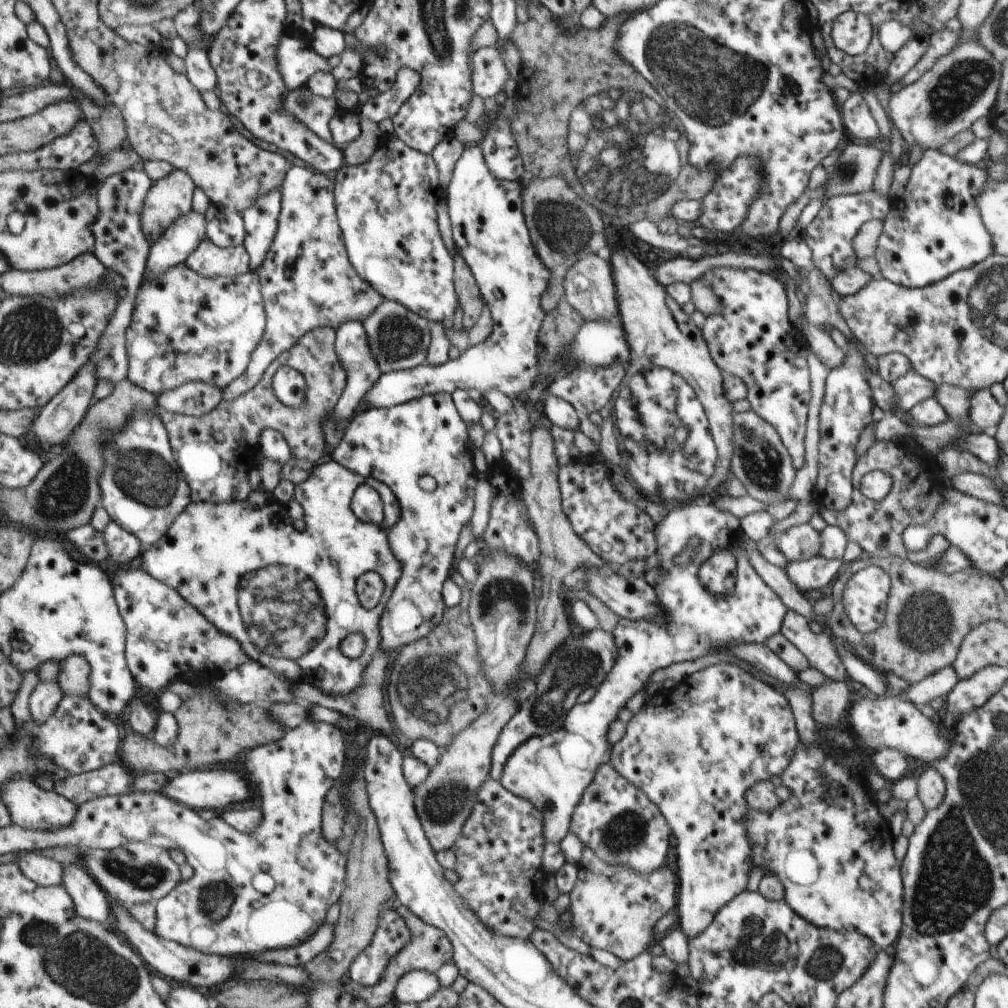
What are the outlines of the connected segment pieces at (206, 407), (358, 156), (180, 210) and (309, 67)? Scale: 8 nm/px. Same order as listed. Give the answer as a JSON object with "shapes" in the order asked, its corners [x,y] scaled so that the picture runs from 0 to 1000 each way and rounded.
{"shapes":[[[[201,378],[184,380],[182,383],[159,391],[157,400],[161,409],[200,414],[213,407],[222,396],[223,387]]],[[[356,117],[356,135],[341,150],[344,164],[357,164],[366,159],[379,139],[374,122]]],[[[172,168],[169,174],[153,180],[150,188],[144,195],[143,205],[140,209],[141,227],[150,242],[154,241],[178,215],[182,215],[192,208],[191,201],[194,186],[194,181],[183,169]]],[[[281,38],[276,48],[276,68],[289,90],[305,83],[315,71],[329,72],[331,67],[324,58],[308,45],[294,38]]]]}

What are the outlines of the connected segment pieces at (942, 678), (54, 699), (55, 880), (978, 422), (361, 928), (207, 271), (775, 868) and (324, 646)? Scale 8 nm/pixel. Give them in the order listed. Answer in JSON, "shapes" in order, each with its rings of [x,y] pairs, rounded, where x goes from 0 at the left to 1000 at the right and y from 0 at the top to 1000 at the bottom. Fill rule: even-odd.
{"shapes":[[[[945,660],[937,661],[929,668],[918,672],[916,676],[905,679],[900,685],[892,689],[899,695],[910,698],[921,698],[922,694],[937,693],[938,688],[949,679],[950,671]]],[[[43,677],[37,680],[30,692],[30,705],[37,717],[45,718],[58,704],[64,690],[59,678]]],[[[25,844],[19,848],[17,857],[37,878],[44,880],[63,878],[63,859],[53,851],[43,849],[39,845]]],[[[981,386],[965,388],[961,394],[960,415],[974,429],[984,430],[993,417],[996,405],[989,401]]],[[[354,758],[354,767],[348,772],[344,792],[347,797],[345,800],[347,807],[355,813],[355,816],[348,831],[348,843],[344,847],[343,882],[337,895],[332,895],[326,901],[324,911],[322,911],[322,916],[333,918],[333,930],[325,941],[322,941],[303,958],[305,965],[310,970],[310,975],[316,973],[318,976],[340,976],[346,969],[345,966],[352,949],[356,948],[369,933],[377,907],[380,903],[392,902],[397,897],[393,892],[388,875],[386,875],[385,852],[377,832],[376,820],[373,818],[373,809],[369,805],[369,801],[365,799],[364,777],[359,771],[360,763],[360,760],[357,761]]],[[[203,236],[185,261],[188,266],[204,275],[231,276],[249,268],[250,256],[243,243],[219,246]]],[[[795,737],[795,744],[791,744],[791,752],[787,752],[787,760],[783,760],[783,764],[779,764],[779,768],[773,769],[776,779],[783,784],[783,791],[779,795],[774,795],[774,798],[764,807],[756,807],[743,802],[739,819],[746,841],[745,862],[753,859],[757,862],[758,867],[762,866],[769,870],[778,880],[777,893],[786,900],[788,905],[806,916],[807,919],[827,924],[850,924],[863,932],[870,940],[883,942],[896,921],[897,882],[895,865],[893,859],[890,859],[890,855],[894,855],[894,851],[890,851],[890,827],[886,827],[886,815],[882,815],[882,812],[878,812],[878,808],[874,808],[874,800],[868,793],[869,786],[863,783],[862,776],[858,774],[858,769],[862,767],[857,764],[858,760],[852,756],[852,762],[848,762],[849,771],[840,761],[828,756],[824,750],[825,748],[814,739],[800,741]]],[[[332,454],[318,460],[317,458],[312,463],[303,478],[298,478],[294,481],[294,496],[297,497],[301,506],[303,517],[303,526],[297,527],[291,522],[289,513],[283,512],[278,507],[278,502],[274,496],[269,495],[260,503],[251,502],[247,497],[219,498],[215,500],[206,498],[190,498],[182,509],[176,513],[176,516],[171,520],[171,524],[154,542],[145,546],[140,551],[140,563],[156,575],[174,582],[184,595],[187,595],[193,603],[198,605],[198,609],[202,609],[205,615],[208,615],[217,626],[224,627],[237,635],[243,647],[251,656],[257,656],[263,661],[269,662],[274,668],[282,669],[285,673],[297,678],[313,679],[324,688],[327,689],[343,689],[355,682],[357,671],[361,663],[365,661],[367,655],[372,651],[372,647],[377,639],[376,617],[380,611],[381,604],[384,603],[384,597],[388,594],[388,589],[392,586],[392,581],[396,578],[398,569],[397,558],[390,552],[387,545],[384,528],[397,515],[397,502],[395,501],[392,491],[386,483],[371,474],[360,474],[358,471],[350,470],[341,460],[334,458]],[[364,566],[373,567],[380,576],[381,584],[376,592],[375,598],[368,604],[362,605],[353,592],[353,573]],[[350,628],[356,628],[361,633],[361,642],[359,648],[354,653],[345,652],[339,645],[340,636]]]]}

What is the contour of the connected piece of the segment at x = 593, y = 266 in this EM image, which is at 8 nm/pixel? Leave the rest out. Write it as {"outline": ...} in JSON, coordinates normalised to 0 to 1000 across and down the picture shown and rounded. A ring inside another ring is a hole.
{"outline":[[[591,252],[580,253],[566,266],[562,268],[558,278],[559,296],[569,305],[580,318],[606,316],[613,313],[611,303],[611,288],[605,262],[600,255]]]}

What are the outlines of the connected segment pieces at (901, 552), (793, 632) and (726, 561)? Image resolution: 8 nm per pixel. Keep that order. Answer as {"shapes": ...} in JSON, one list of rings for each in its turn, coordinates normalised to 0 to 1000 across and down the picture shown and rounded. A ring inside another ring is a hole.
{"shapes":[[[[892,434],[882,438],[867,438],[867,440],[858,448],[857,452],[849,454],[849,462],[847,467],[846,482],[845,482],[845,500],[838,506],[827,507],[819,504],[814,504],[813,510],[820,521],[826,521],[832,523],[844,538],[847,538],[854,544],[857,551],[865,550],[867,553],[873,548],[876,551],[886,551],[893,555],[902,555],[905,559],[911,559],[921,563],[929,563],[930,557],[938,549],[938,546],[941,544],[942,540],[940,536],[934,531],[924,531],[918,544],[911,547],[900,547],[895,539],[895,528],[898,523],[902,521],[920,521],[925,517],[925,514],[929,510],[929,502],[934,502],[934,497],[937,497],[938,488],[935,485],[935,466],[934,462],[930,460],[927,455],[928,451],[925,451],[925,455],[919,452],[919,449],[915,449],[915,445],[911,445],[912,441],[903,438],[898,438]],[[866,466],[880,467],[885,471],[885,483],[883,487],[871,497],[861,495],[857,489],[853,486],[853,478],[856,476],[858,470],[865,469]]],[[[782,605],[773,626],[799,651],[803,662],[816,668],[820,674],[844,677],[837,655],[825,637],[827,628],[820,630],[816,623],[815,627],[811,629],[811,625],[803,621],[803,617],[802,613]]],[[[721,544],[711,545],[695,560],[691,573],[708,590],[724,590],[730,576],[730,554]]]]}

